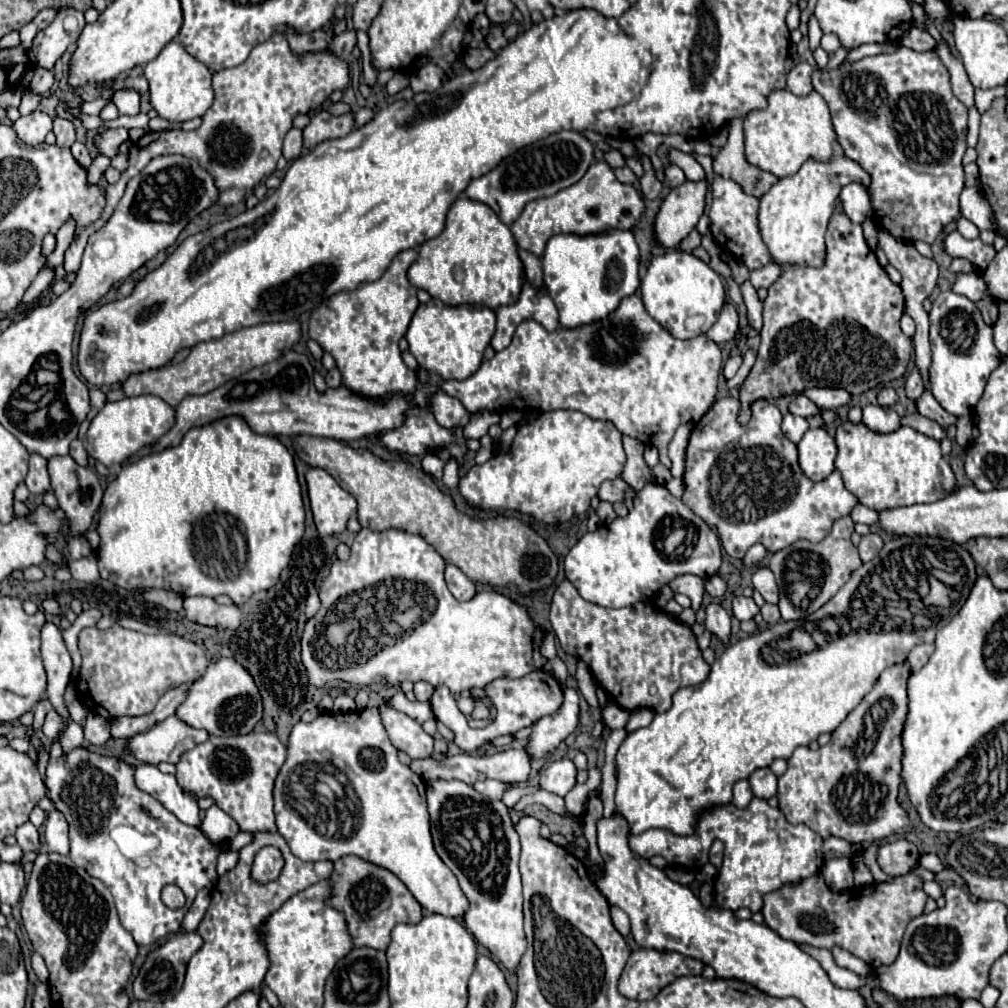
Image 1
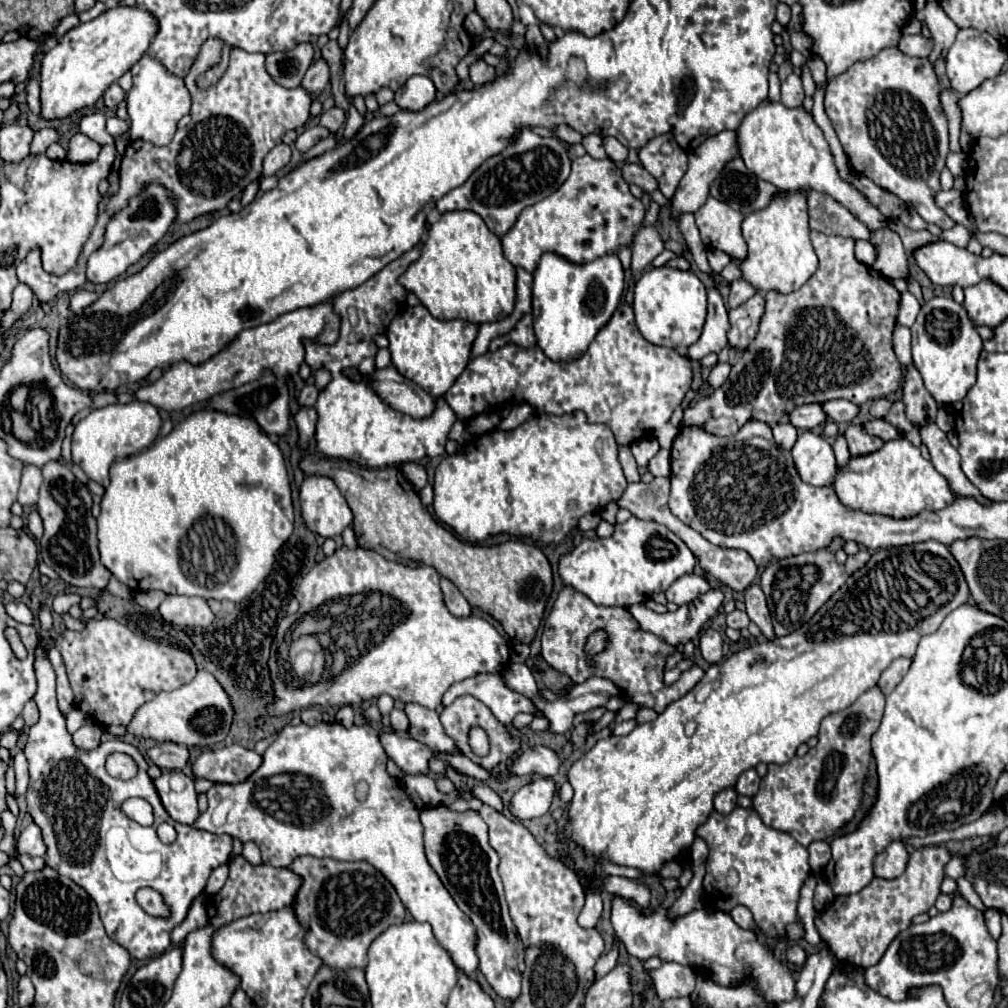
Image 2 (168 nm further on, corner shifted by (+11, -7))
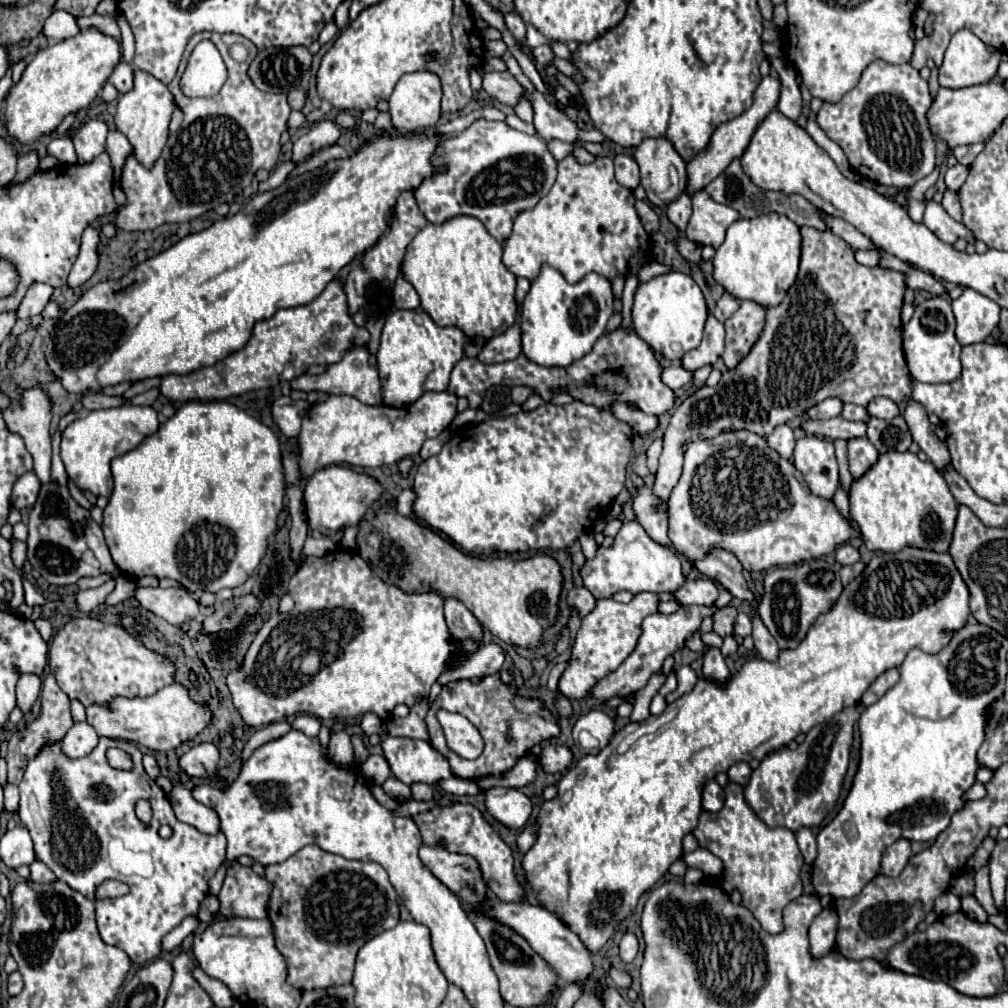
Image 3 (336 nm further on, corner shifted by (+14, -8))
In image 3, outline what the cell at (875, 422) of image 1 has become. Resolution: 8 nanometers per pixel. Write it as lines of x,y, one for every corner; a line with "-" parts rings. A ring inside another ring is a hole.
852,438
848,440
848,460
850,460
850,474
856,480
876,464
878,452
866,438

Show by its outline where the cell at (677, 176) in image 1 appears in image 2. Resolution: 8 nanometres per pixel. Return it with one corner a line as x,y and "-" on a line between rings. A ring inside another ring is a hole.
625,163
625,165
621,165
621,173
623,173
623,179
627,183
635,183
637,187
641,187
641,189
645,189
649,193
655,191
655,189
659,189
655,177
651,177
651,173
647,173
641,165

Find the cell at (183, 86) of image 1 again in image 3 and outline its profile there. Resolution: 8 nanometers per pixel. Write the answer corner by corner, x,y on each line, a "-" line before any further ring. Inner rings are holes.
142,70
134,72
134,88
118,98
118,112
114,116
114,124
130,140
132,154
142,166
152,168
158,160
168,138
168,122
174,108
174,96
170,94
168,86

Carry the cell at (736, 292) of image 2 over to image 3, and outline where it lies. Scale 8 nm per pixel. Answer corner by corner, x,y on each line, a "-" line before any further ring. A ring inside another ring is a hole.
724,294
718,304
716,304
716,310
714,310
714,316
720,320
720,322
726,322
736,310
738,310
740,302
736,298
732,298
730,294

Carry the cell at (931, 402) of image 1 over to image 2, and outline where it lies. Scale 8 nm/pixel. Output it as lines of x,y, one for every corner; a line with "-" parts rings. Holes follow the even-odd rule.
919,425
919,433
923,443
929,447
931,453
931,463
935,465
935,469
949,481
949,485
957,491
957,495
963,497
975,497
979,503
989,503
989,499
985,499
979,489
975,485
969,483
969,479
963,475
961,467
959,467
959,453
957,449
947,441
947,435
935,425

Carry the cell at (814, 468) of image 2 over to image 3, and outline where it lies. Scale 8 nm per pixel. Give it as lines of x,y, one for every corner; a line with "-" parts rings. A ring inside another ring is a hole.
804,436
796,440
792,464
804,476
812,494
832,500
838,488
838,464
832,440
816,436

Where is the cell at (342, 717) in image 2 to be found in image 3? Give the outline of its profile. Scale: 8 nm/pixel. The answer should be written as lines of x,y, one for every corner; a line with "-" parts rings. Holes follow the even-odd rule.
346,732
332,734
330,744
328,744
328,756
332,758
332,762
336,762
336,766
348,766
348,762
352,762
354,758
352,740

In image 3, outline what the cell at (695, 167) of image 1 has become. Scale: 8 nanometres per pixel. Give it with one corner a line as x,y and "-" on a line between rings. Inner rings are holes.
646,138
636,148
634,160
640,166
642,186
646,190
646,196
656,206
664,206
666,202
660,200
656,194
648,194
648,174
652,174
652,178
656,178
656,174
664,174
670,166
674,166
678,170
680,180
684,182
684,178
686,178
686,162
678,156
678,152
674,150
674,146
666,138

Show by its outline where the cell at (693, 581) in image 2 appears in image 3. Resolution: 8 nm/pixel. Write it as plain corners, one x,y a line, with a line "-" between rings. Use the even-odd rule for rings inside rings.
696,578
696,580
686,580
684,586
680,590
674,592
674,596
678,598
680,604
690,606
690,604
712,604
716,602
720,590
718,584
710,578

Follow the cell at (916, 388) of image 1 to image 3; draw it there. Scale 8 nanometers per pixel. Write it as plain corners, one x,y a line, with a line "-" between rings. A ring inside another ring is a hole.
896,416
894,420
870,418
866,438
876,446
876,450
880,454
886,454
886,452
892,452
892,450
906,452
912,444
910,430
908,430
902,416

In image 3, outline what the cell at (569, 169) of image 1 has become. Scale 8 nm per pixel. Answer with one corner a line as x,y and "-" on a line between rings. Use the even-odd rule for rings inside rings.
476,120
464,132
436,146
436,154
432,154
436,172
422,180
414,196
428,222
442,224
454,216
474,216
486,224
498,242
504,242
512,232
514,218
550,192
556,180
556,164
540,138
518,132
504,122

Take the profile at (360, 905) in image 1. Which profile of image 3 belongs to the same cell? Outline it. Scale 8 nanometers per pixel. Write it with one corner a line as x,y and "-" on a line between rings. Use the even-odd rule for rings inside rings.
308,844
292,854
292,858
268,866
266,880
272,884
272,894
268,900
268,920
272,922
276,948
286,960
288,984
296,986
298,990
318,990
350,984
354,974
354,960
360,946
376,934
382,934
384,930
396,926
400,920
396,890
392,888
388,874
380,864
346,860
342,856
320,850
320,846
316,844

